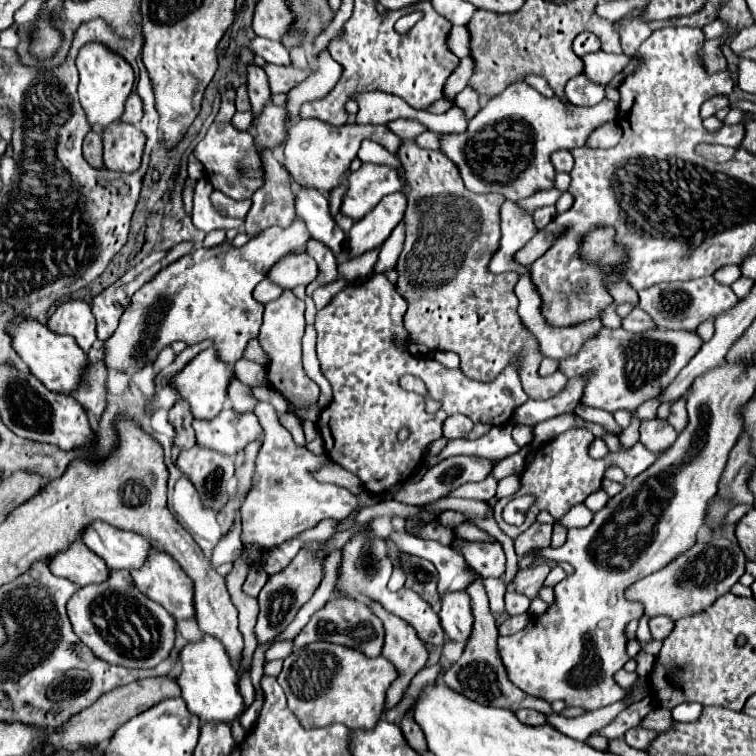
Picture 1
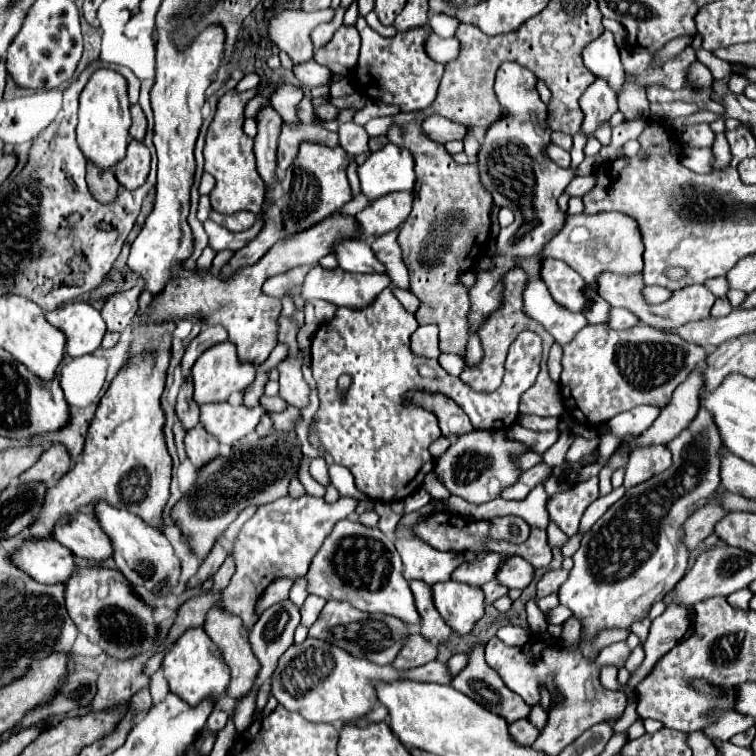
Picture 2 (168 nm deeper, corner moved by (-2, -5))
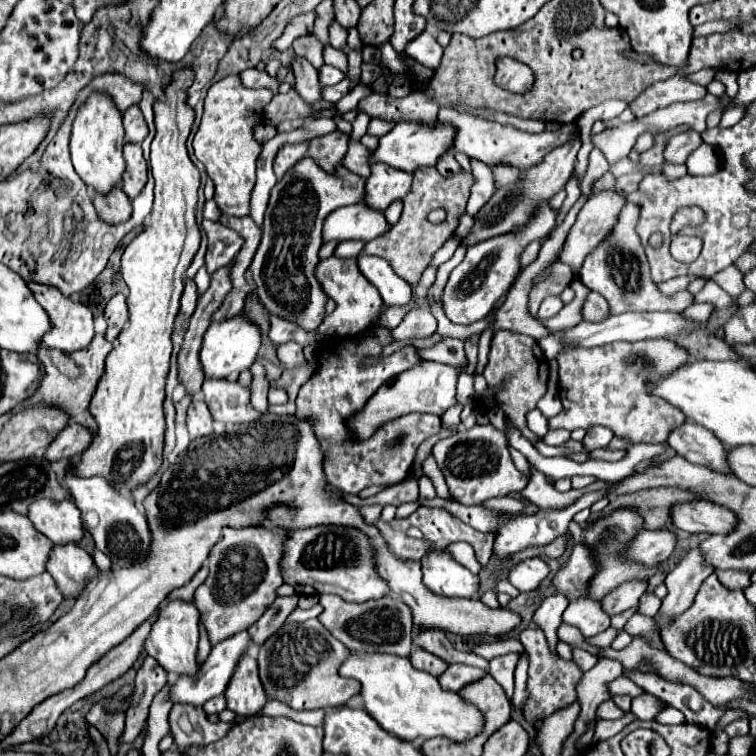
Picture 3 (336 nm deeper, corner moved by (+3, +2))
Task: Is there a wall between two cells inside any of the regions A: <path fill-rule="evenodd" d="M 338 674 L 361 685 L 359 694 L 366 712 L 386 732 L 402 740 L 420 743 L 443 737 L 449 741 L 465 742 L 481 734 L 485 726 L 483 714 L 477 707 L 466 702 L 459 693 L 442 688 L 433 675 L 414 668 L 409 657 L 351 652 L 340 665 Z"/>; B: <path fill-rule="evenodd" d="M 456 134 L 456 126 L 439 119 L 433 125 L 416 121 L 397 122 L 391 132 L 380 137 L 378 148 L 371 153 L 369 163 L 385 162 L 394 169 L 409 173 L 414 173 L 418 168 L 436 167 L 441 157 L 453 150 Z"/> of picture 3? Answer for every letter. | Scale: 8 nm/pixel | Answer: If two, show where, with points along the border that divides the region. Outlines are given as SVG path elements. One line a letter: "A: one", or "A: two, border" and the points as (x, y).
A: one
B: one

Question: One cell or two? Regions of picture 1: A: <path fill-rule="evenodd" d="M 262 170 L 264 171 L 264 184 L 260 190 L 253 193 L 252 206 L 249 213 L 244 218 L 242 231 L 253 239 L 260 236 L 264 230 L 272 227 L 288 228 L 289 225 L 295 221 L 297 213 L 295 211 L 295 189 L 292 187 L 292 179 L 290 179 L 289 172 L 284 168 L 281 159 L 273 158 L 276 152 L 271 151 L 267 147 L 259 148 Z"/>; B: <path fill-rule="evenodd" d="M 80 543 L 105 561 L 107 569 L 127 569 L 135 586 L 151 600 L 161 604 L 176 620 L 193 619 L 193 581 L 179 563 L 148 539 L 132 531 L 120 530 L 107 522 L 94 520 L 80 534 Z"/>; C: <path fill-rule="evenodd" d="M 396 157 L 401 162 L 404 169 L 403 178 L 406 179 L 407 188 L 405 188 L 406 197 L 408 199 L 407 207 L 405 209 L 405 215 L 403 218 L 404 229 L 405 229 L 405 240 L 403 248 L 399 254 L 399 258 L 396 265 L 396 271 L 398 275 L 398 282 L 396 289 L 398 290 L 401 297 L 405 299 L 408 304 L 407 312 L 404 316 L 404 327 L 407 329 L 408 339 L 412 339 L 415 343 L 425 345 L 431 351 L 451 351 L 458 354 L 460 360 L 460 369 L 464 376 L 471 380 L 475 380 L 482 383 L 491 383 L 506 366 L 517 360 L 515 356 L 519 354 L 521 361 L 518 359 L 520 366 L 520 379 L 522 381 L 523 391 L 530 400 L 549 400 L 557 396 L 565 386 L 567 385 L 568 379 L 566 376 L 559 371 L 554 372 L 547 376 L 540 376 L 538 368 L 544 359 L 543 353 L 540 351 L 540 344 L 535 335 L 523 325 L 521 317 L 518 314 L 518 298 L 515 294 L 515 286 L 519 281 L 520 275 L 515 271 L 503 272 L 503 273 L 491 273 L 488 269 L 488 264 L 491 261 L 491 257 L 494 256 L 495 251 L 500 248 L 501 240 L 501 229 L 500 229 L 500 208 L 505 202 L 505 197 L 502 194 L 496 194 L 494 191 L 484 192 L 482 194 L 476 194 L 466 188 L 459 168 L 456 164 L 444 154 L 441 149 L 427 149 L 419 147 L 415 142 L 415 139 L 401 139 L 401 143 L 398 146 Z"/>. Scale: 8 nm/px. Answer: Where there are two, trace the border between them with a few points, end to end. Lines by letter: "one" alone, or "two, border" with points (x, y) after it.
A: one
B: two, border (150, 543), (141, 565), (129, 570)
C: one

